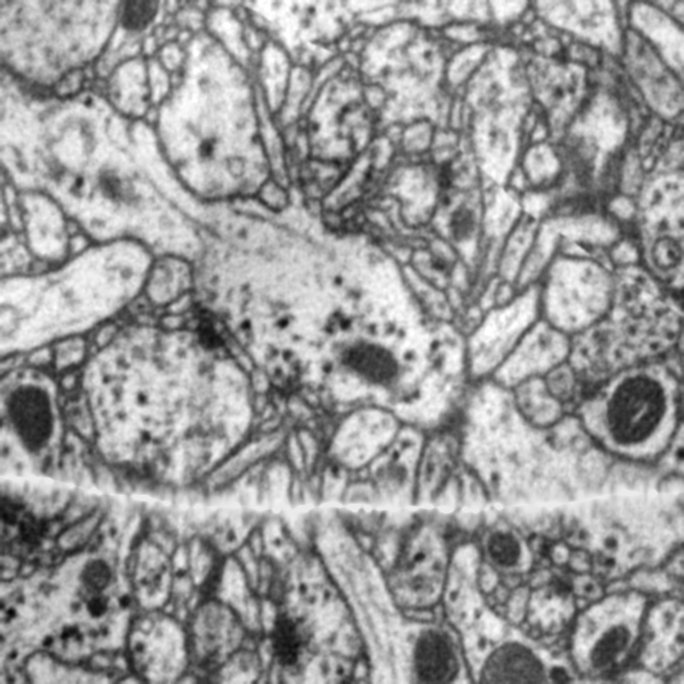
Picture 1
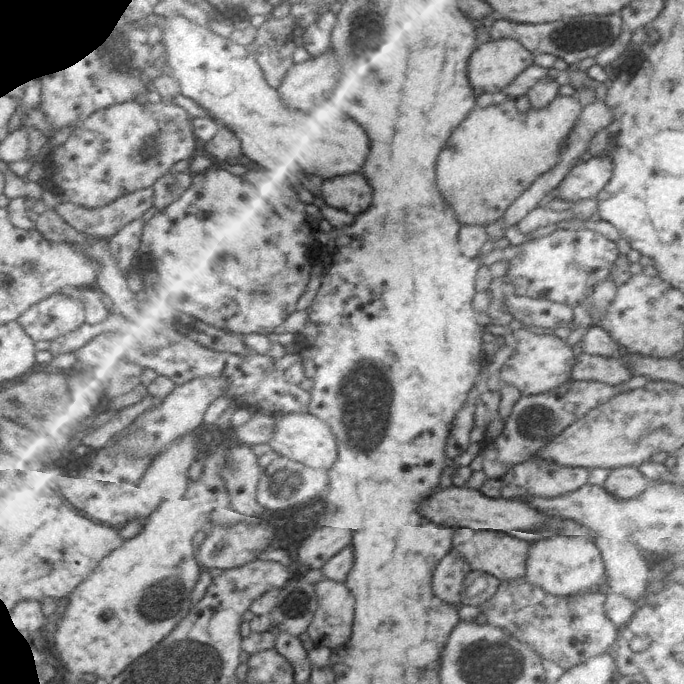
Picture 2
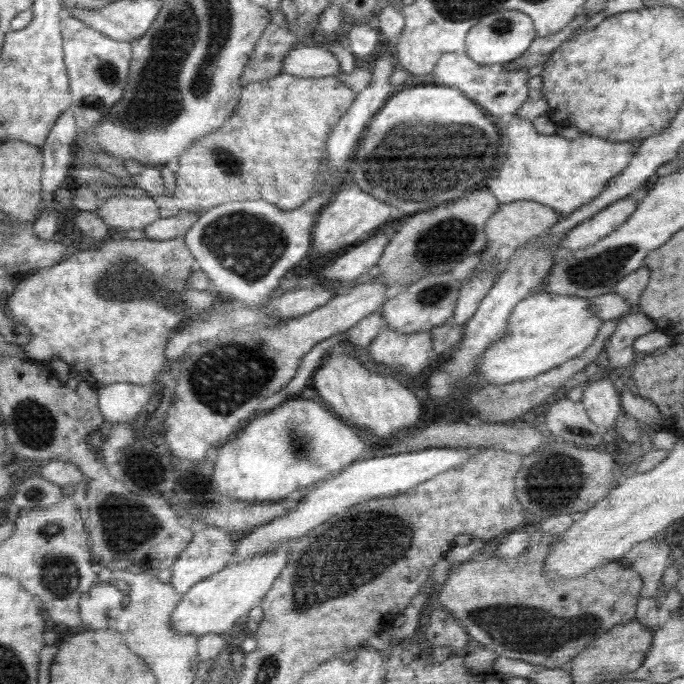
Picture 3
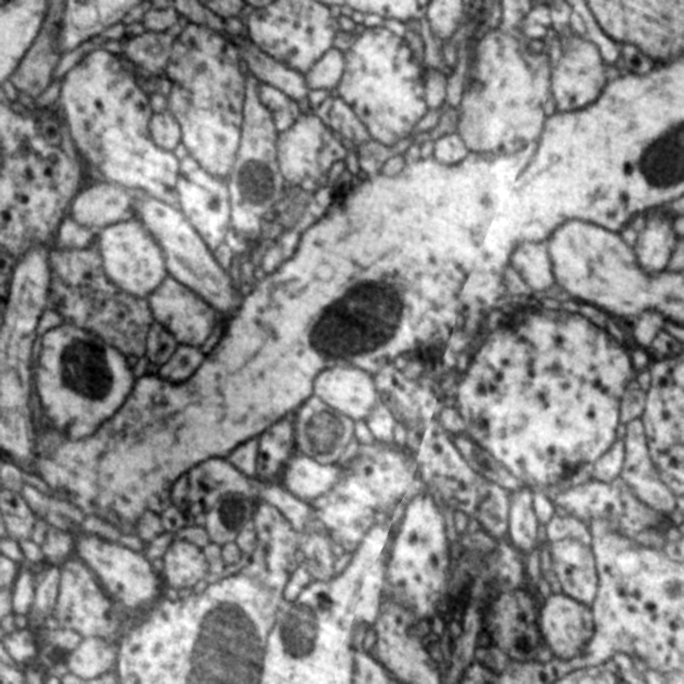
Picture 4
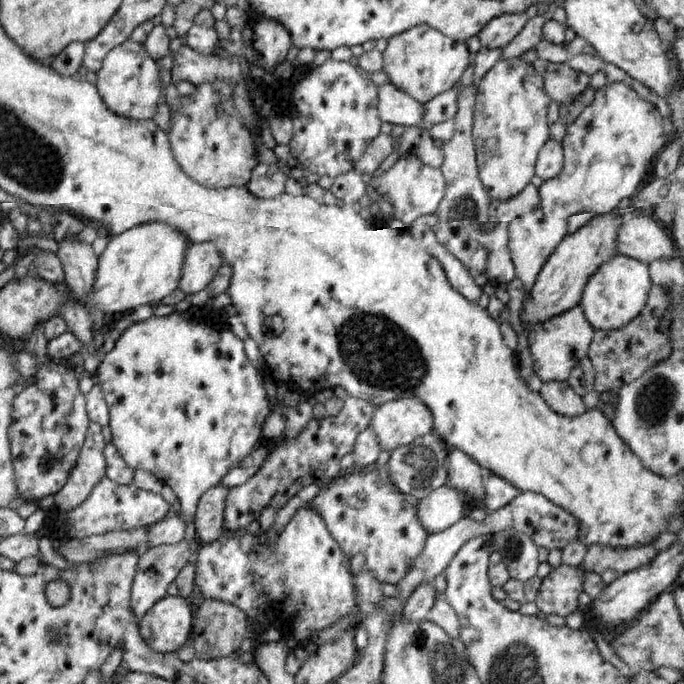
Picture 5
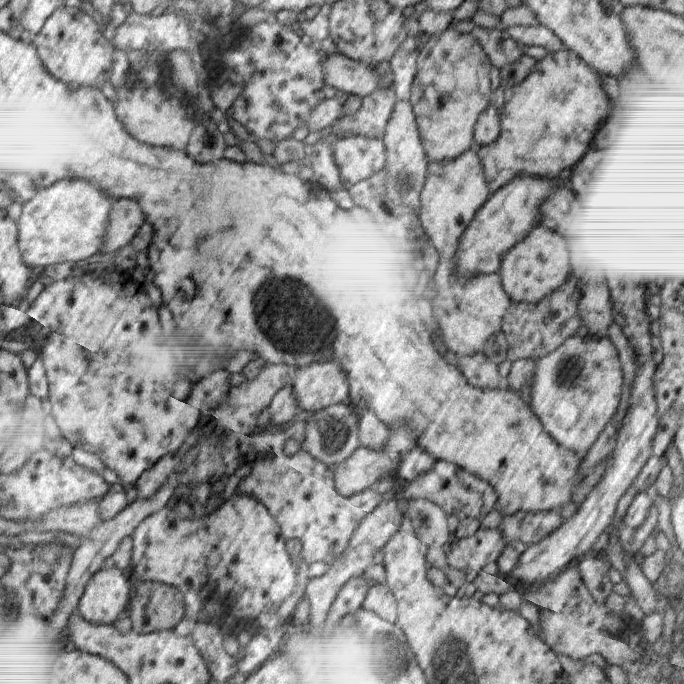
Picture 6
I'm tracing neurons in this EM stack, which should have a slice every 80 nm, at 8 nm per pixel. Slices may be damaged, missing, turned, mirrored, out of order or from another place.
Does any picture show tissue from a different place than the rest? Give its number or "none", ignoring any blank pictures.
3

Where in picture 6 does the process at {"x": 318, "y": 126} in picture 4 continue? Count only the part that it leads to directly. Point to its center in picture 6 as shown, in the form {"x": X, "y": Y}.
{"x": 358, "y": 158}

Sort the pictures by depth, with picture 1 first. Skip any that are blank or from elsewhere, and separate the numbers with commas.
1, 2, 4, 5, 6

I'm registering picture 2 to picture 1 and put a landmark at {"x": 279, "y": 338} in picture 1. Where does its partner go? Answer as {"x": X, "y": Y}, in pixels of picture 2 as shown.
{"x": 344, "y": 313}

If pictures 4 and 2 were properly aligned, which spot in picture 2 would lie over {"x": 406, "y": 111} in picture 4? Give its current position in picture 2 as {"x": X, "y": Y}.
{"x": 528, "y": 260}

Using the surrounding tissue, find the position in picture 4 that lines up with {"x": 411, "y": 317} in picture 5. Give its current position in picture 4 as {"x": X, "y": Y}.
{"x": 326, "y": 283}

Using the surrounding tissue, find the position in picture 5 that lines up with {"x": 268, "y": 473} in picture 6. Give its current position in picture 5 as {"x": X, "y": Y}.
{"x": 331, "y": 494}

